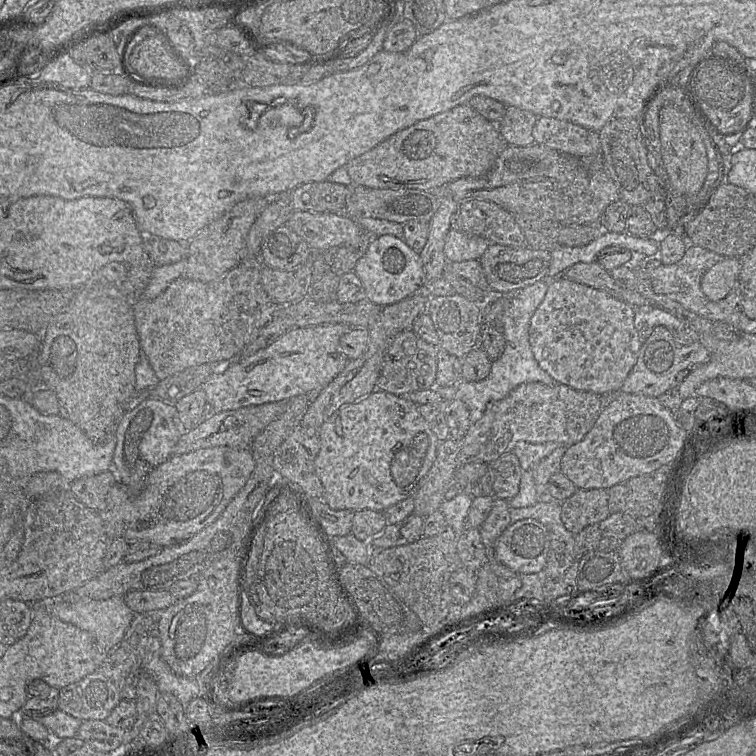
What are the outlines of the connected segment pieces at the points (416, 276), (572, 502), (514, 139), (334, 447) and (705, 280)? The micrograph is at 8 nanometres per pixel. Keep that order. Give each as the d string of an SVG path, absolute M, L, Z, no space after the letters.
M394 235L376 237L357 261L353 272L361 280L370 302L383 308L414 294L424 284L420 254Z
M605 489L577 490L562 502L563 524L574 535L588 526L599 524L610 514L608 490Z
M507 106L505 116L497 127L508 145L530 146L535 142L533 128L538 118L530 111Z
M375 389L371 394L353 403L345 404L333 413L319 428L318 438L320 450L314 460L314 468L324 488L323 501L333 510L373 510L383 512L396 503L409 497L414 497L420 487L421 480L426 476L432 467L439 440L430 428L430 424L422 417L418 411L418 406L405 396L397 396L389 392Z
M724 258L712 266L701 279L701 290L710 301L724 299L738 285L740 259Z

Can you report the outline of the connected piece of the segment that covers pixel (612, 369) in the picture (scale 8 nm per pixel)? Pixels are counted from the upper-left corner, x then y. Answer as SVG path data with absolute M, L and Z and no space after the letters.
M556 277L549 281L544 300L533 314L529 327L529 342L541 369L561 385L597 395L618 393L634 367L642 344L634 326L635 309L609 294L592 287Z

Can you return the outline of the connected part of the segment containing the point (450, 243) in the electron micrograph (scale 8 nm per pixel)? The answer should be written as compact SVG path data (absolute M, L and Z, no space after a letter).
M451 229L446 236L444 254L447 263L478 260L490 244L483 237Z

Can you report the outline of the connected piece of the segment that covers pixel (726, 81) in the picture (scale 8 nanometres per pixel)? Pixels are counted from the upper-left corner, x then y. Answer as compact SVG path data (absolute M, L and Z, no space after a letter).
M708 60L694 68L691 92L694 103L709 123L722 134L740 130L749 117L751 90L749 83L735 71L735 63Z

